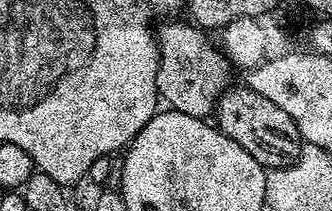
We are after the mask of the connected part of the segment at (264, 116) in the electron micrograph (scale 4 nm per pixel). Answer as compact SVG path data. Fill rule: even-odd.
M231 87L221 94L218 103L215 104L213 121L223 136L228 137L233 143L237 143L237 147L244 149L249 155L253 155L255 162L262 165L264 170L280 171L295 164L296 138L285 128L280 114L276 113L271 105L253 94L250 89Z

